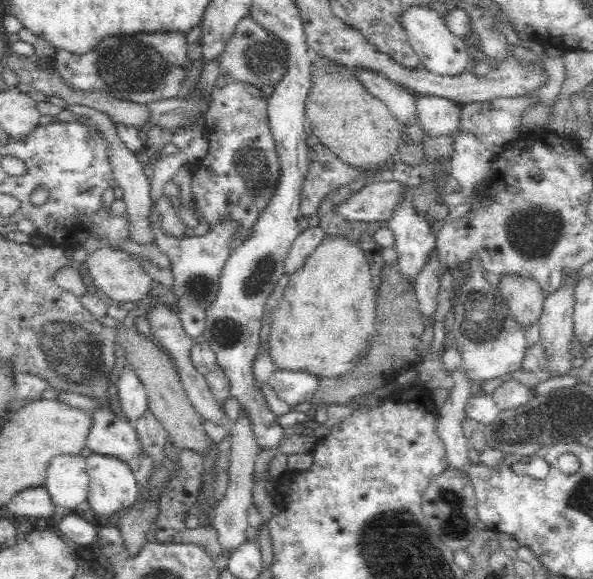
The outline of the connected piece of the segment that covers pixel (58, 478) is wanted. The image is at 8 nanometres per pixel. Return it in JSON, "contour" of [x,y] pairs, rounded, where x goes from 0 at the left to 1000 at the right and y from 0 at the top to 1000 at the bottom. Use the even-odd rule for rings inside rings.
{"contour":[[[143,784],[89,791],[71,839],[93,872],[128,879],[148,858],[150,822]]]}

